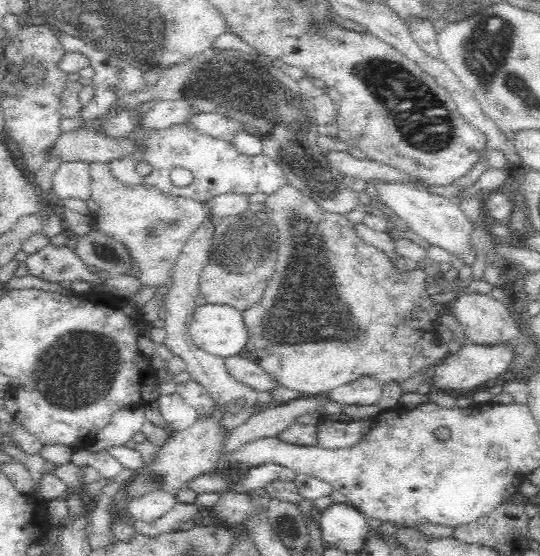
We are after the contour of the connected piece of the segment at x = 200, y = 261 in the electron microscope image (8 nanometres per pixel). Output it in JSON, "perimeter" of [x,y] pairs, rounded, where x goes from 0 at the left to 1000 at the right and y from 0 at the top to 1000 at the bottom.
{"perimeter":[[[383,394],[372,410],[359,417],[357,424],[344,435],[337,455],[326,464],[320,495],[320,511],[311,518],[313,534],[309,536],[309,558],[306,574],[307,610],[304,617],[307,626],[319,633],[320,640],[337,646],[346,658],[346,669],[354,674],[352,683],[365,689],[385,703],[385,709],[400,725],[419,723],[426,716],[441,716],[443,710],[454,710],[459,716],[459,728],[481,723],[507,725],[507,709],[500,703],[472,703],[456,691],[439,685],[419,662],[417,644],[391,638],[374,629],[350,601],[350,590],[356,583],[363,549],[363,532],[369,525],[369,504],[378,482],[385,478],[389,457],[394,450],[396,403]]]}

